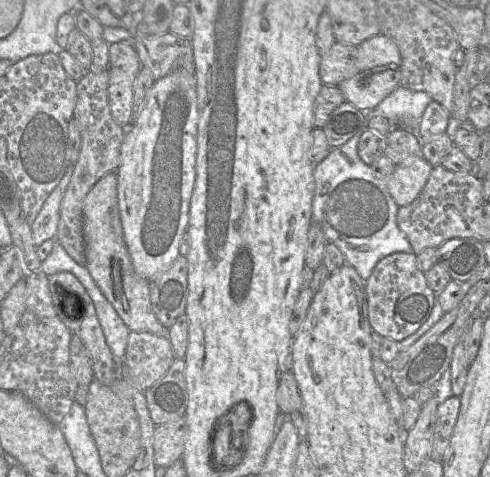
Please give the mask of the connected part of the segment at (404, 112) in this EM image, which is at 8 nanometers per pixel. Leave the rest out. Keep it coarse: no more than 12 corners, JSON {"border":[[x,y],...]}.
{"border":[[399,85],[366,122],[382,115],[419,138],[423,113],[432,100],[424,91]]}

